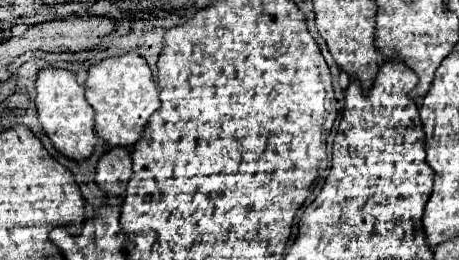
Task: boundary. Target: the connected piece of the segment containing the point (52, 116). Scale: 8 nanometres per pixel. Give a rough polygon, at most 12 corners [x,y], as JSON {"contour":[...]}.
{"contour":[[68,70],[36,80],[38,120],[66,158],[88,160],[94,110]]}

